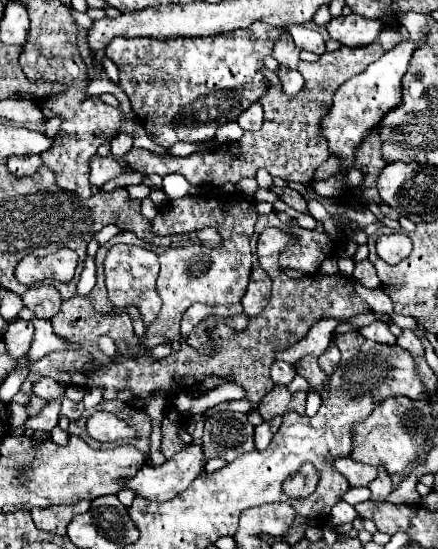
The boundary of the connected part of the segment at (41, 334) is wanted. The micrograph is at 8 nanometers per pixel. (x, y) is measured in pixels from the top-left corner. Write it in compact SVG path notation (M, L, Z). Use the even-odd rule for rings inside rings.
M33 319L33 325L35 325L35 337L33 337L33 345L27 353L33 361L45 357L49 351L53 353L53 351L61 351L61 349L67 349L67 347L77 347L77 343L63 341L61 337L57 337L53 333L49 319Z

